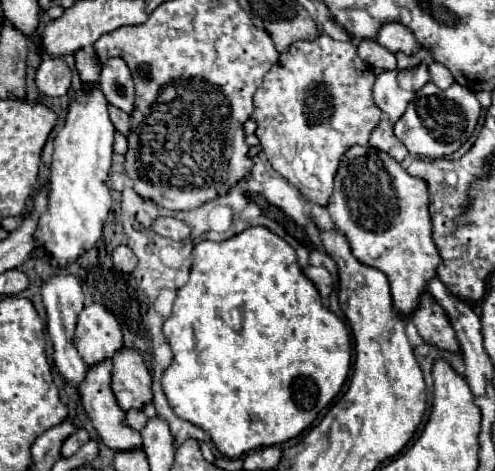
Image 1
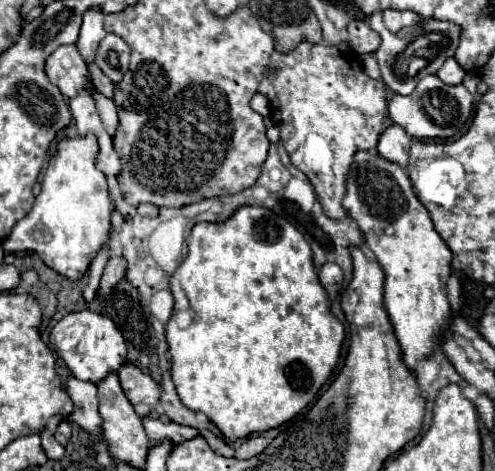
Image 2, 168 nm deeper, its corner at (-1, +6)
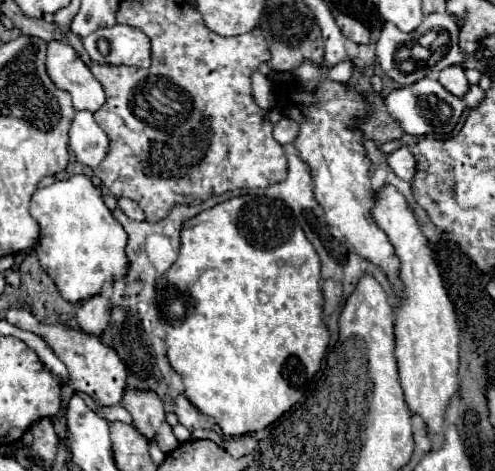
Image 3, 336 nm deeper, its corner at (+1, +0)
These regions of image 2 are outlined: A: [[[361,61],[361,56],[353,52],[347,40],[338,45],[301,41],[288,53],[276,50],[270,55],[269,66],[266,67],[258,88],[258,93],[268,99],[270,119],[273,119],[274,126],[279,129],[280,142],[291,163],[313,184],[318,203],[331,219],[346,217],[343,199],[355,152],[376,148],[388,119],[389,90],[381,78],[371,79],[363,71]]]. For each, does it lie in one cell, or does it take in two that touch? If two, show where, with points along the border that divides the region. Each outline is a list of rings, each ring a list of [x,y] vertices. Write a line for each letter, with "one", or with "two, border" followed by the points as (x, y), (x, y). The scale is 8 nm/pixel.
A: one

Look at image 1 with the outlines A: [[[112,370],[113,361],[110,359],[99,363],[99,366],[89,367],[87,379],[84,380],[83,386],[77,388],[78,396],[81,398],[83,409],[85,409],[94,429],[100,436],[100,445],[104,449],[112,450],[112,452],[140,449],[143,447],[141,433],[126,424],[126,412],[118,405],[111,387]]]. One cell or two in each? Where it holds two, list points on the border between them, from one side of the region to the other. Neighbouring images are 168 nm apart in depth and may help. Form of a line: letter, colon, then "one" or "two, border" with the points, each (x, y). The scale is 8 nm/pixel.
A: one

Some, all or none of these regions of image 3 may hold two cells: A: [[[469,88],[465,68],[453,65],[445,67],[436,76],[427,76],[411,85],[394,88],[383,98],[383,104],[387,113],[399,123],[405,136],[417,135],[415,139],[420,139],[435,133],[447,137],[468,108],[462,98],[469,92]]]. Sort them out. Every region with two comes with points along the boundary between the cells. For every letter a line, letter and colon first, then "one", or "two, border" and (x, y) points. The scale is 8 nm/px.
A: two, border (436, 75), (437, 79), (452, 94), (461, 98)

